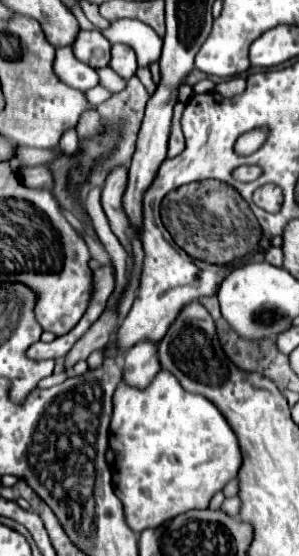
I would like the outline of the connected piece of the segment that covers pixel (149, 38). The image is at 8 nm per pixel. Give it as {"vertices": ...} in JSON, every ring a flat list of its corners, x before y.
{"vertices":[[121,18,111,22,107,30,103,30,103,36,111,42,123,42,131,46,137,54,139,66,149,66,153,60,161,56,161,36,145,22]]}

